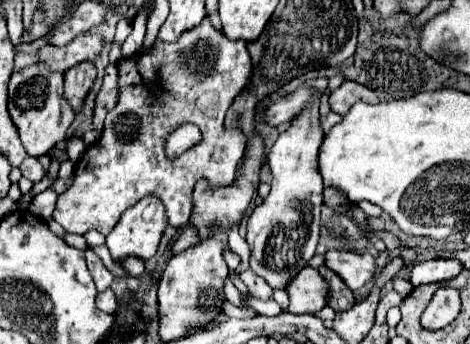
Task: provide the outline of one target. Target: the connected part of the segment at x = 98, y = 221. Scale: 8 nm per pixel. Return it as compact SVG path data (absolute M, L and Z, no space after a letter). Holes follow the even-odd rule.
M206 17L198 27L186 31L184 35L180 35L180 39L178 39L176 43L162 43L162 41L156 39L156 43L154 43L148 51L138 53L138 55L132 57L132 59L124 59L124 61L120 61L120 63L118 63L118 73L120 73L120 81L118 81L118 83L120 83L118 105L108 113L100 141L96 141L94 145L90 145L90 147L86 149L84 157L76 163L76 171L74 171L74 183L72 183L72 187L70 187L66 193L58 195L58 201L56 201L54 221L60 223L60 225L66 229L66 233L84 235L86 231L96 229L96 231L100 231L102 235L108 235L108 233L114 229L114 225L118 223L122 211L126 211L128 207L134 207L134 205L136 205L140 199L144 199L146 195L156 195L156 197L164 203L168 225L172 225L172 227L178 229L178 227L186 225L188 219L190 219L190 213L192 213L192 207L194 207L194 203L192 203L192 191L194 191L194 185L196 185L200 179L206 179L208 185L210 185L212 189L220 187L220 183L230 185L230 183L234 181L234 173L236 173L238 159L244 155L244 149L246 149L246 135L244 135L240 129L226 129L226 125L224 125L224 117L226 117L226 111L230 109L230 105L234 103L234 99L236 99L240 93L244 93L244 91L252 85L252 59L248 61L248 49L246 49L246 43L244 43L244 41L230 41L224 33L220 33L220 31L216 31L216 29L212 27L212 23L210 23L208 17ZM182 123L194 123L194 125L198 125L200 131L202 131L202 135L204 135L204 139L202 139L202 143L194 145L194 147L188 149L184 155L180 155L178 159L168 159L168 157L162 155L162 147L166 145L166 139L168 139L168 135L172 133L172 129L176 129L176 127L182 125Z

